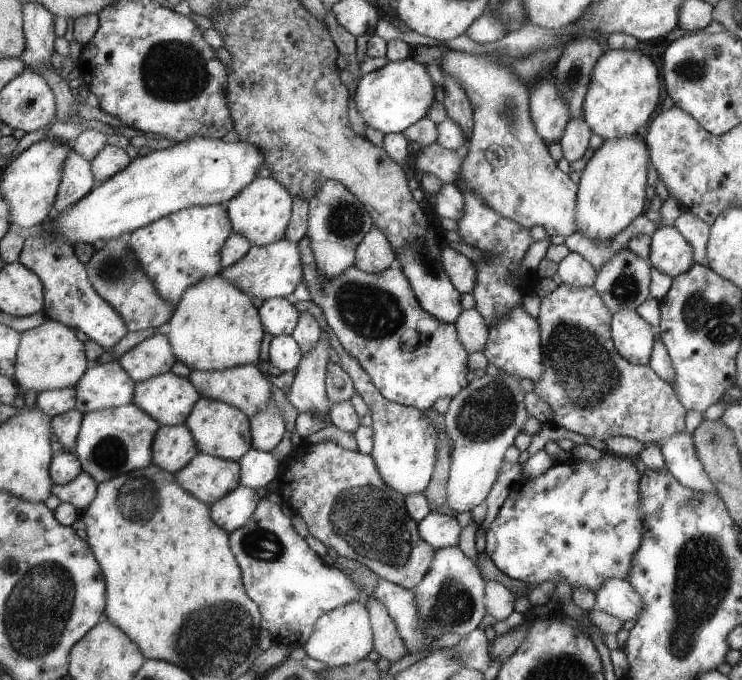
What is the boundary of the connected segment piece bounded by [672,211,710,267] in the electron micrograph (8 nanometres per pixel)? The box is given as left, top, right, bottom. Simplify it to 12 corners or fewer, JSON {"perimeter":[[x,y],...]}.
{"perimeter":[[687,211],[672,225],[692,245],[696,263],[707,267],[710,226]]}

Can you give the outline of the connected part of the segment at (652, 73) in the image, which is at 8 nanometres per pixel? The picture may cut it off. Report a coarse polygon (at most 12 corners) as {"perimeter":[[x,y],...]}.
{"perimeter":[[608,49],[583,96],[601,140],[637,134],[659,102],[640,50]]}

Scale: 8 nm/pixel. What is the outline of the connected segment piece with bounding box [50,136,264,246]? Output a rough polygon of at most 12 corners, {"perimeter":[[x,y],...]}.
{"perimeter":[[192,136],[136,157],[50,221],[71,246],[229,200],[264,154]]}

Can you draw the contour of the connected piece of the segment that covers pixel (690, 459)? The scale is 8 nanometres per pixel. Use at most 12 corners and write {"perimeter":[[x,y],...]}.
{"perimeter":[[690,428],[665,438],[664,466],[679,484],[716,494]]}

